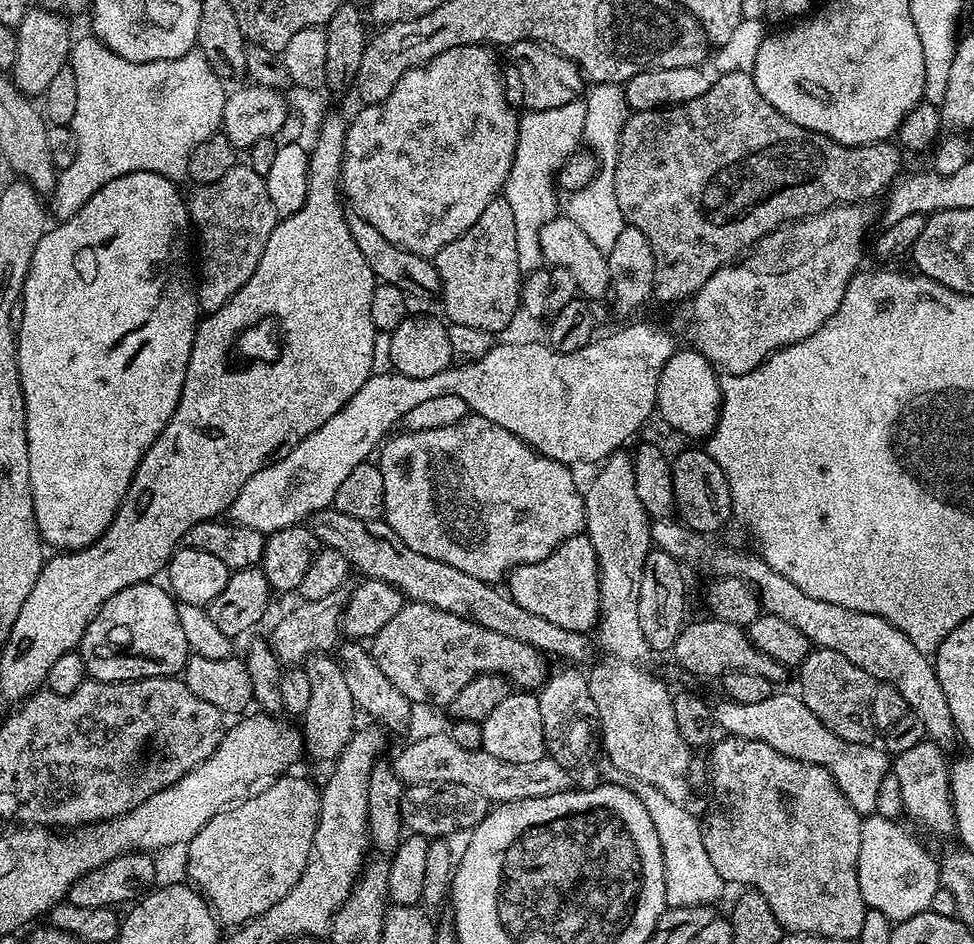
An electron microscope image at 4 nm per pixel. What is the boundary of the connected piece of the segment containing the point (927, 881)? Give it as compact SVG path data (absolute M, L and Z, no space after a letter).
M879 814L865 815L860 825L860 853L858 854L858 886L865 905L874 910L882 910L886 918L899 922L914 918L914 914L929 911L934 902L934 894L940 889L940 860L932 857L924 849L924 844L912 832L900 825L901 821Z

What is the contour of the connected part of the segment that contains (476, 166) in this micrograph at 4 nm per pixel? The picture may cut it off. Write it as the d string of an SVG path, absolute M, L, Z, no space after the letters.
M483 44L454 46L420 65L419 68L406 70L402 78L398 78L394 90L390 90L390 94L382 103L361 107L359 109L361 112L348 124L344 147L342 192L350 208L352 203L351 211L357 216L366 218L366 222L370 222L370 226L374 226L374 230L378 230L382 238L411 252L417 252L419 256L435 257L437 252L457 240L466 230L470 230L470 226L478 222L482 210L486 210L486 206L490 206L490 202L501 195L506 178L510 174L510 166L514 162L518 146L520 116L508 105L508 96L504 93L504 80L500 77L500 64L492 52L495 51Z

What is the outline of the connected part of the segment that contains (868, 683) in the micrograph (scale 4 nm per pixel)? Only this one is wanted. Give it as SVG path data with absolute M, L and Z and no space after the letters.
M813 647L808 657L798 665L800 688L798 695L821 720L822 726L832 730L846 742L869 743L877 728L872 725L872 695L877 681L866 670L858 670L850 658L842 658L840 652Z

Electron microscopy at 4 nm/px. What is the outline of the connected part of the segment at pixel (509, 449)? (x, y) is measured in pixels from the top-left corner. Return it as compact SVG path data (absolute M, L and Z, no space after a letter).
M472 414L454 426L401 433L383 441L378 467L384 487L383 519L410 550L446 562L446 566L454 566L462 574L500 582L512 569L546 558L566 538L585 531L584 498L581 485L576 485L572 477L573 469L546 458L525 440L510 434L510 430Z

